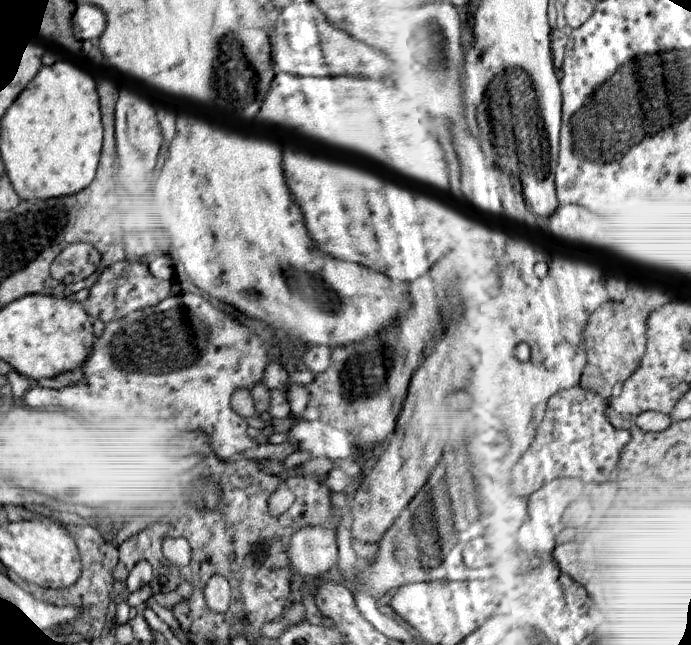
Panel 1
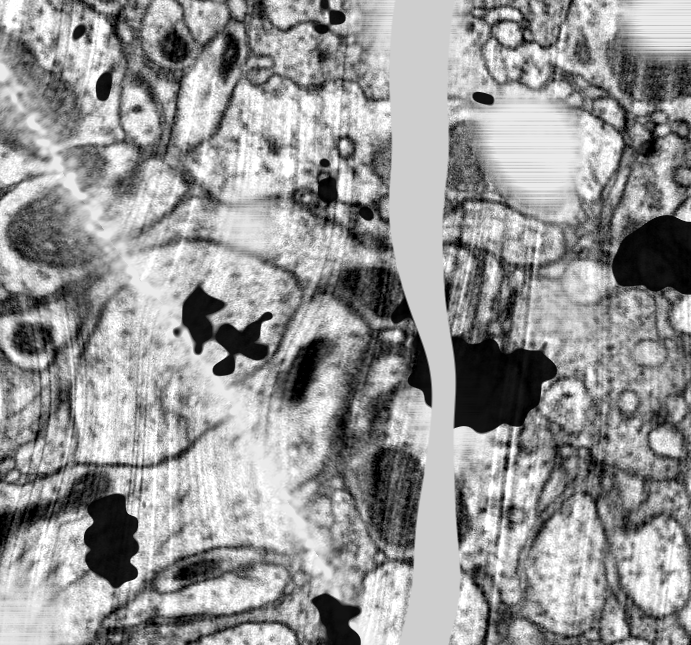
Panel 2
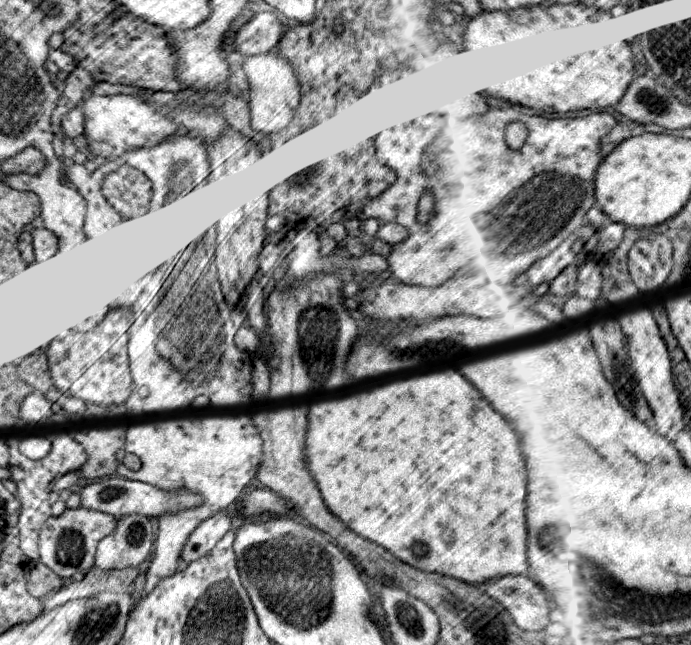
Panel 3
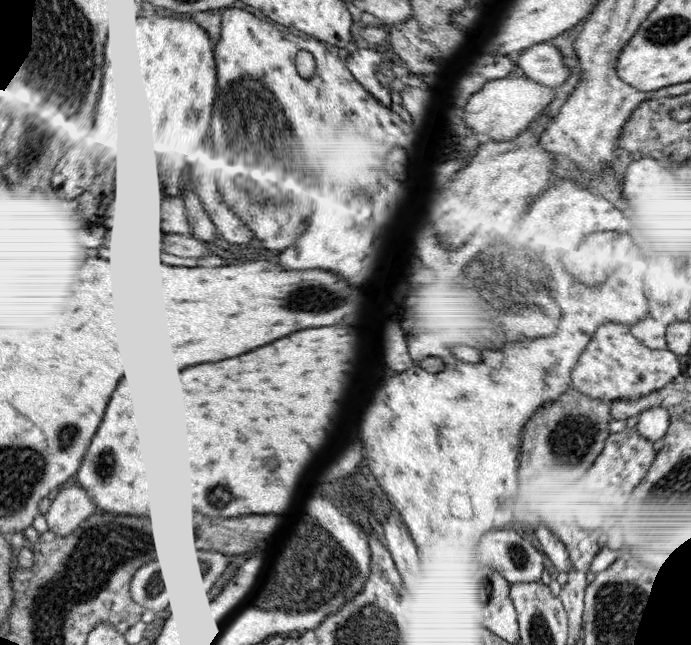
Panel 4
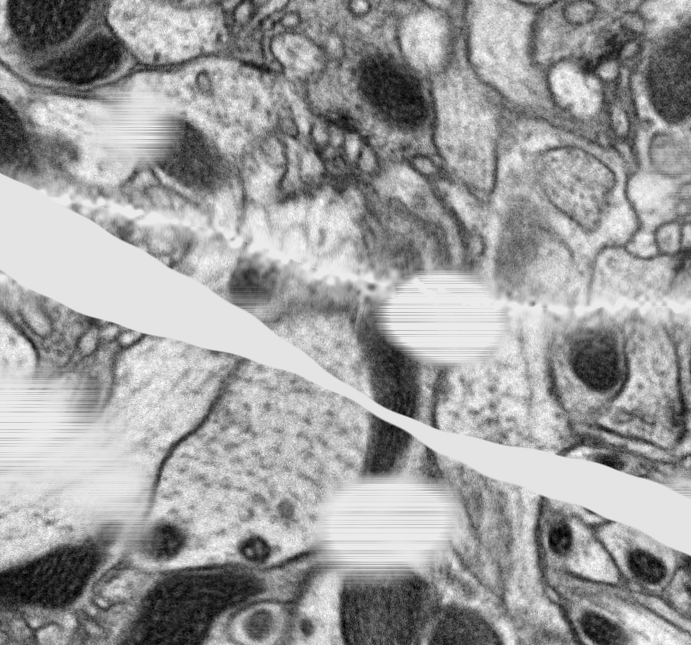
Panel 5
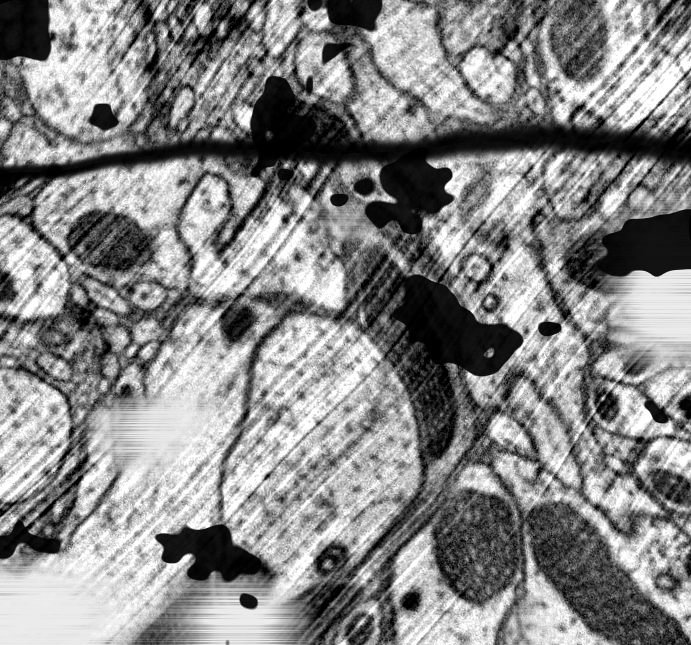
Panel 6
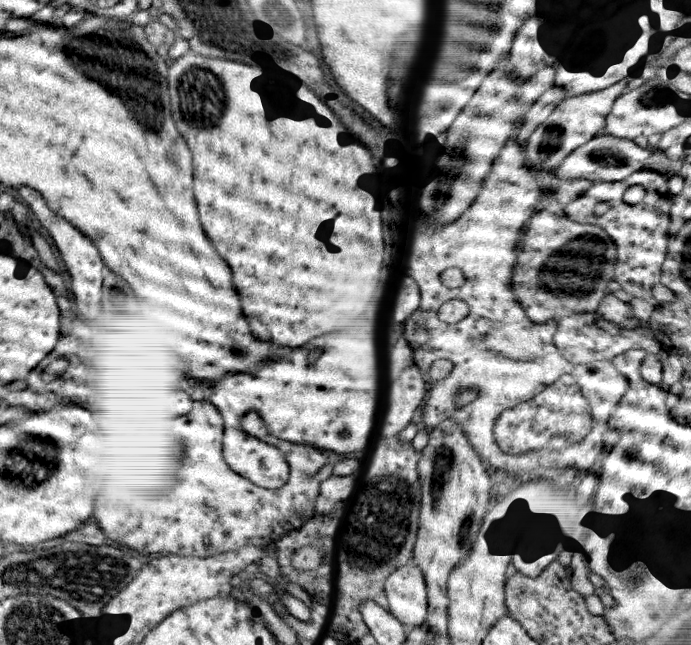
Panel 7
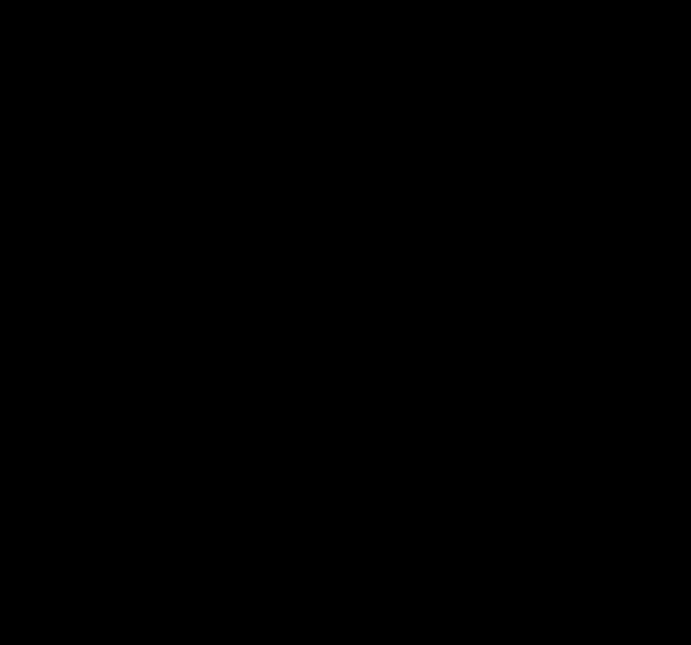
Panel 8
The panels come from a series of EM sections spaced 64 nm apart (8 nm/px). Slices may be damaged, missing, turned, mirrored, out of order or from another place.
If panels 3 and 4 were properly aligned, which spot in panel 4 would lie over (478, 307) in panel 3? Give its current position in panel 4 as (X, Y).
(313, 256)

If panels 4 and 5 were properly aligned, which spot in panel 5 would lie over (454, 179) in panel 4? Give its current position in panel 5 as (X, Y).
(433, 135)

